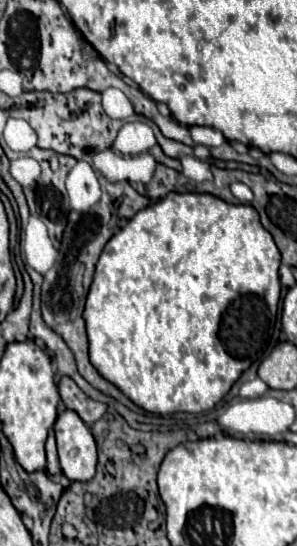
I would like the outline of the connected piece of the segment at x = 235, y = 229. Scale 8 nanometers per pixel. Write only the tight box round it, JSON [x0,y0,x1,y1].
[84,193,280,415]

